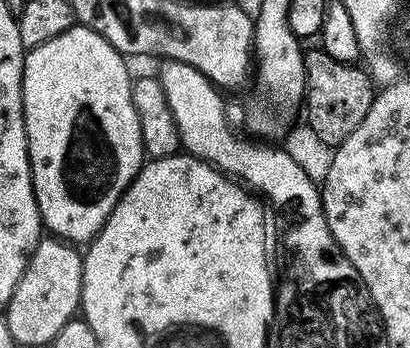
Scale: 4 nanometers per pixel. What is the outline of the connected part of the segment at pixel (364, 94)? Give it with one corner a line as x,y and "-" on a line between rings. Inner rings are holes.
322,49
309,50
304,57
304,68
308,74
308,86
306,88
306,115
308,111
308,123
312,131
328,146
334,149
358,125
362,125
366,113
370,113
372,102
376,100
378,90
371,74
363,66
356,63
343,63
330,57

